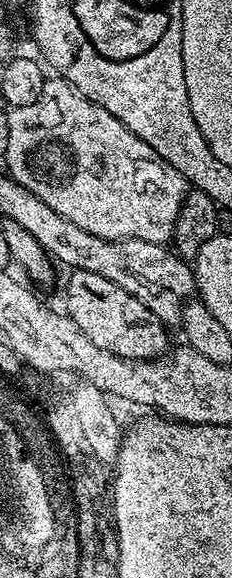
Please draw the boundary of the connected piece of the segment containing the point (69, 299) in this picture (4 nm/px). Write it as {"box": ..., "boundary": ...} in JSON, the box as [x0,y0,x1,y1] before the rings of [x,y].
{"box":[64,270,168,359],"boundary":[[[71,270],[69,275],[64,311],[72,322],[80,325],[84,337],[100,345],[100,349],[108,349],[108,353],[116,353],[116,357],[125,359],[157,359],[166,354],[168,328],[148,305],[144,305],[144,301],[96,273]]]}

